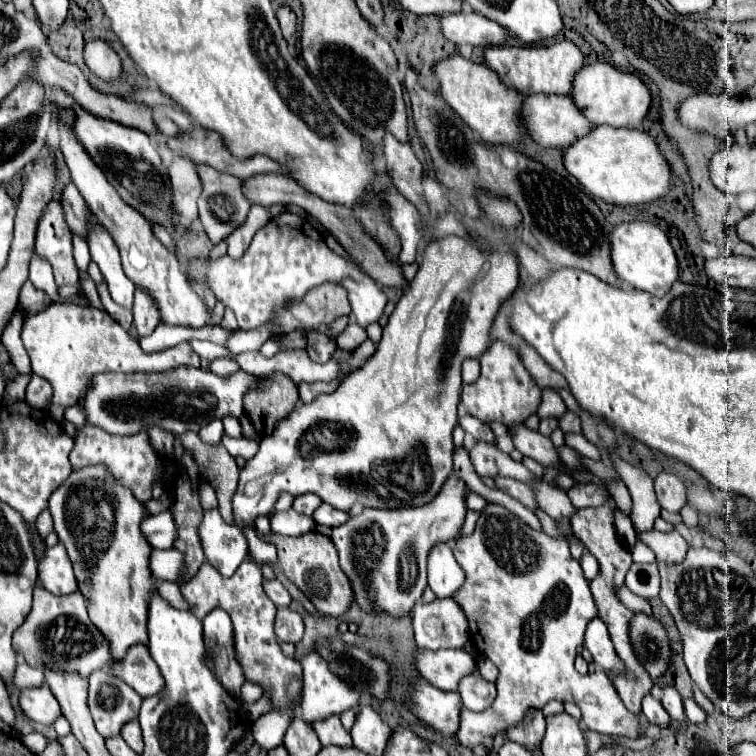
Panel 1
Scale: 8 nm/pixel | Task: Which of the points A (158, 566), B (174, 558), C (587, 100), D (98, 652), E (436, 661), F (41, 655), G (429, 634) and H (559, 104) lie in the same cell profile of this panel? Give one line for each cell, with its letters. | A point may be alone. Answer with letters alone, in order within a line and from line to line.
A B
C
D F
E
G
H

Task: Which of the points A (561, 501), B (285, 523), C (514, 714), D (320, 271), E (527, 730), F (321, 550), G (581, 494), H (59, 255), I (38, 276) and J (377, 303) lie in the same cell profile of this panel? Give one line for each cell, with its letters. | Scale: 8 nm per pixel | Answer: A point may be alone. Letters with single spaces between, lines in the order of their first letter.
A
B
C
D J
E
F
G
H
I

